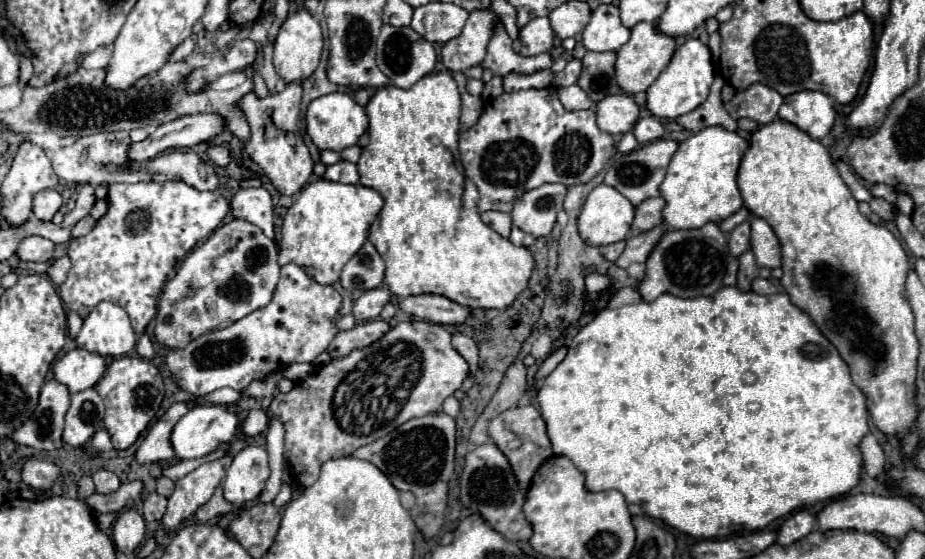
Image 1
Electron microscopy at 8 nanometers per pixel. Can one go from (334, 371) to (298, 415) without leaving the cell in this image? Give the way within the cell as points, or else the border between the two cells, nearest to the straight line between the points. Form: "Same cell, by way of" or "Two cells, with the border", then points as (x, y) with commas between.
Same cell, by way of (325, 375), (322, 408), (308, 413)

